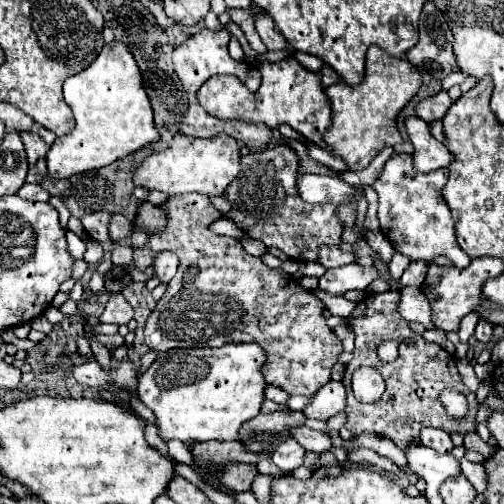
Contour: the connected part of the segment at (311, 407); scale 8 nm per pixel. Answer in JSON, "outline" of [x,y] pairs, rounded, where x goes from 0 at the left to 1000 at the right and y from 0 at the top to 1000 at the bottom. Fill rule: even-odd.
{"outline":[[[655,756],[631,780],[623,780],[619,796],[599,812],[603,827],[647,835],[659,823],[683,815],[687,808],[687,776],[675,756]]]}

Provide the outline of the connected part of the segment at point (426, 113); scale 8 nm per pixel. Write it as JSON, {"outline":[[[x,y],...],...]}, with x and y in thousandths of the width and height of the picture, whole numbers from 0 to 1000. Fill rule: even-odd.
{"outline":[[[873,181],[873,185],[857,188],[857,192],[837,196],[837,200],[825,208],[825,228],[829,228],[833,236],[841,236],[845,244],[857,244],[857,240],[865,240],[865,236],[877,236],[877,232],[885,228],[885,220],[893,216],[893,208],[897,208],[893,188],[889,188],[885,181]]]}

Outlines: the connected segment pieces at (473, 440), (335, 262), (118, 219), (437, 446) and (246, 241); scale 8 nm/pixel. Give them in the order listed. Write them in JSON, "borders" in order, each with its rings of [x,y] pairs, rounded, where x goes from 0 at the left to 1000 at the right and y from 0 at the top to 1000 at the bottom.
{"borders":[[[[933,855],[933,859],[921,863],[921,887],[925,887],[929,895],[952,895],[964,911],[984,895],[984,887],[972,887],[964,875],[956,875],[944,855]]],[[[639,490],[631,498],[631,522],[643,526],[647,534],[675,530],[675,526],[690,526],[690,522],[702,522],[702,518],[706,518],[706,510],[698,502],[675,498],[671,490]]],[[[222,423],[222,431],[218,431],[218,474],[230,482],[230,478],[254,470],[258,462],[262,462],[258,438],[242,423]]],[[[837,851],[833,879],[861,891],[865,899],[893,899],[901,891],[901,879],[881,851]]],[[[490,466],[476,476],[476,482],[496,506],[518,510],[530,500],[528,488],[518,478],[500,474]]]]}

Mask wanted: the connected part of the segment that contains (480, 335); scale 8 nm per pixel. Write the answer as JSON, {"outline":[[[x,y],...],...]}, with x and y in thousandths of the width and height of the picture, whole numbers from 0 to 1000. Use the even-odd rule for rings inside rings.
{"outline":[[[952,633],[948,645],[944,645],[944,657],[940,657],[940,669],[944,669],[952,681],[968,681],[968,677],[976,673],[976,653],[980,653],[980,649],[976,649],[968,637]]]}

